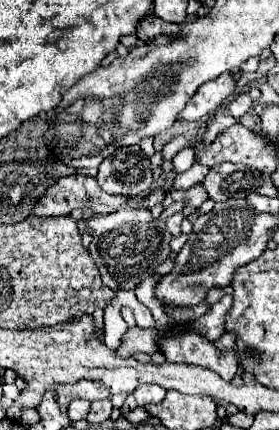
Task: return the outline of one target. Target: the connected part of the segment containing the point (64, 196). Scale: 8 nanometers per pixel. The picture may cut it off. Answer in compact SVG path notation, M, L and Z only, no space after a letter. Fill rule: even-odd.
M76 173L62 177L54 187L50 187L32 213L38 217L70 215L78 207L90 207L94 213L106 215L122 205L126 205L126 197L110 195L98 187L94 177Z

